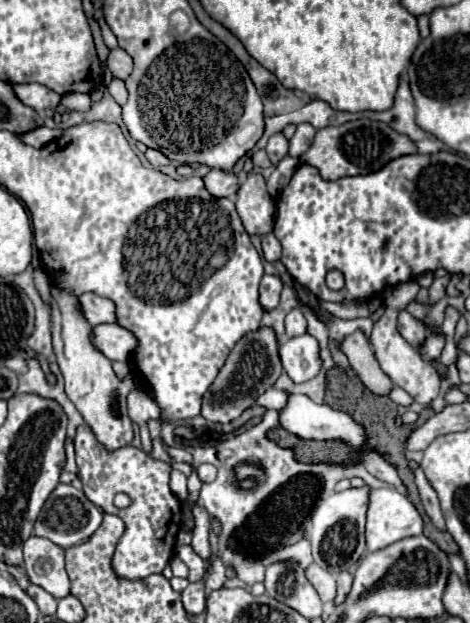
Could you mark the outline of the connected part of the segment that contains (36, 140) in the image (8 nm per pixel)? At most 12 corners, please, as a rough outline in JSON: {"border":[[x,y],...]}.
{"border":[[47,126],[21,134],[25,144],[43,148],[59,138],[63,130]]}

